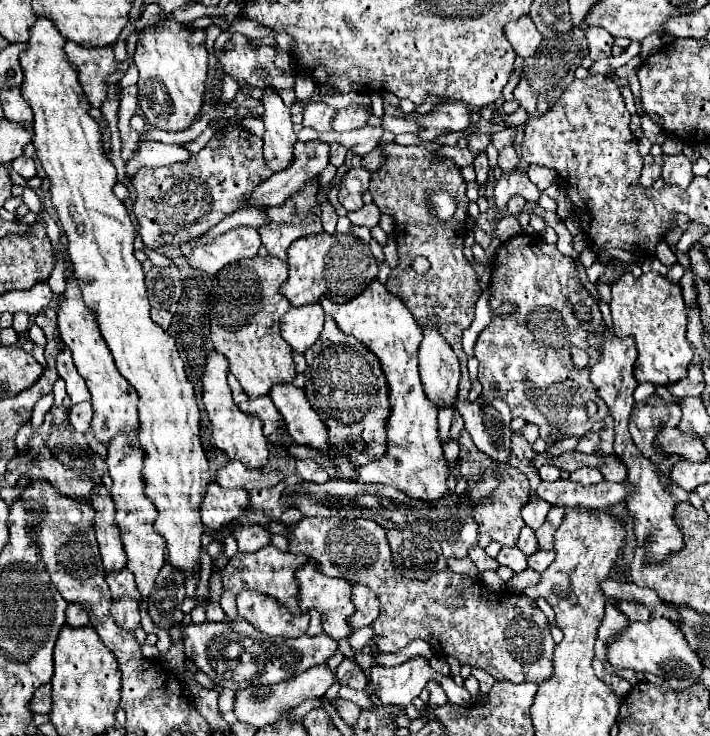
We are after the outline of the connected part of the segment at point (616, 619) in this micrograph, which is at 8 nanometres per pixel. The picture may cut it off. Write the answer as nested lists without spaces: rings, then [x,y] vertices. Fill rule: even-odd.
[[[608,605],[606,607],[606,615],[600,623],[600,629],[598,629],[598,639],[602,639],[606,645],[610,643],[608,639],[614,637],[614,635],[620,635],[620,631],[624,631],[624,627],[628,627],[628,619],[624,613],[620,613],[614,605]]]

